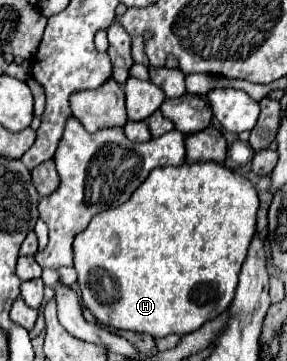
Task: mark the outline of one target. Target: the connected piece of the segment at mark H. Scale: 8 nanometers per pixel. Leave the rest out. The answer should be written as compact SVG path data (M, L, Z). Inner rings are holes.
M201 162L201 164L191 164L191 166L183 164L179 168L173 168L173 166L155 168L149 174L149 178L135 190L135 194L125 204L121 204L119 208L111 208L107 212L101 212L101 214L93 216L87 230L83 230L81 234L75 236L75 242L73 242L75 270L79 274L79 288L81 288L83 304L105 326L113 326L117 330L145 332L145 334L151 334L153 338L161 338L161 336L167 336L167 334L189 334L197 328L201 328L211 318L217 318L219 314L223 314L235 298L235 288L237 288L237 282L239 282L239 270L241 270L241 264L247 256L249 242L255 234L257 208L259 208L259 200L257 200L257 192L253 188L253 184L245 176L225 168L223 164Z

